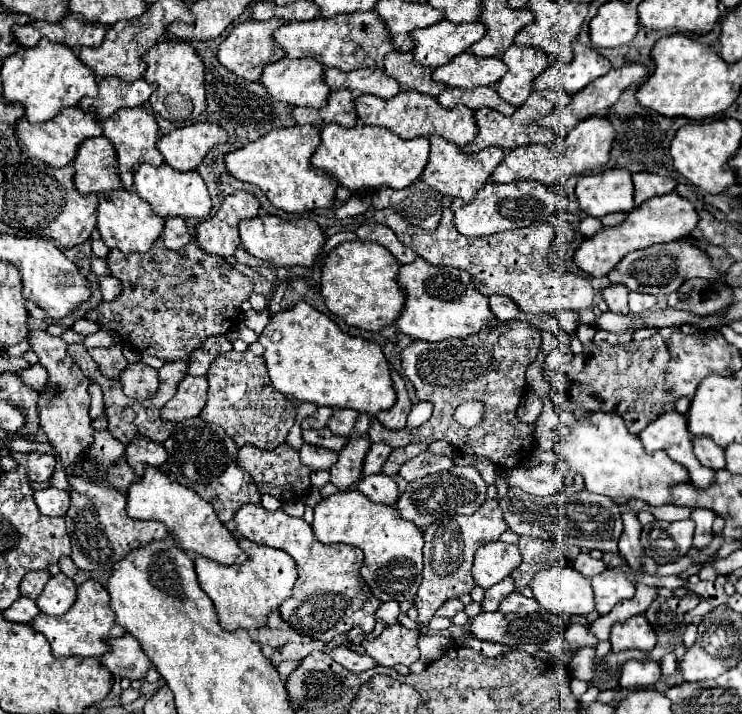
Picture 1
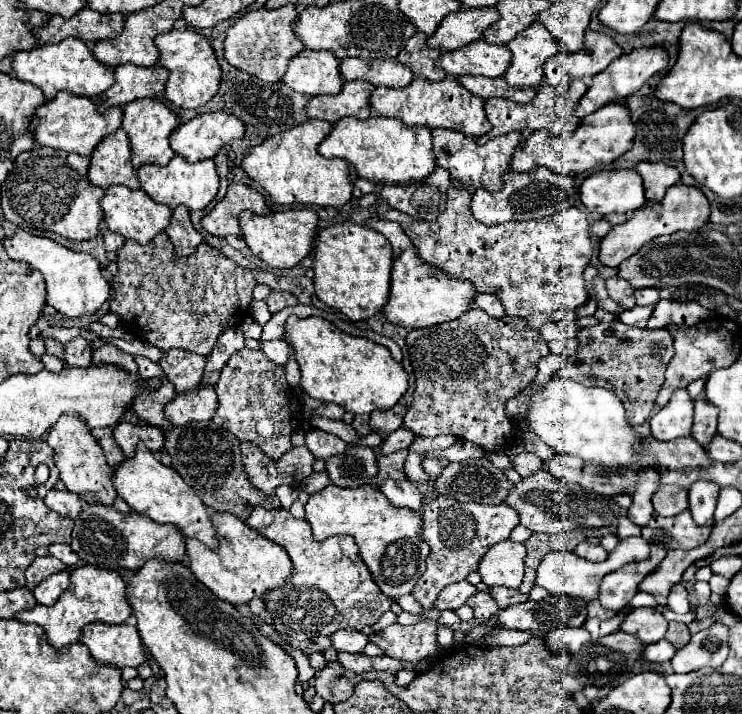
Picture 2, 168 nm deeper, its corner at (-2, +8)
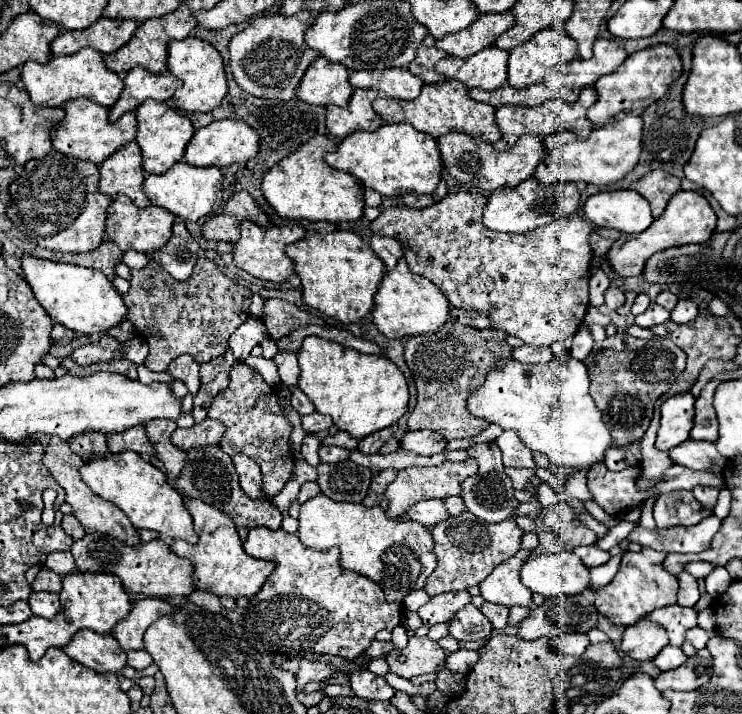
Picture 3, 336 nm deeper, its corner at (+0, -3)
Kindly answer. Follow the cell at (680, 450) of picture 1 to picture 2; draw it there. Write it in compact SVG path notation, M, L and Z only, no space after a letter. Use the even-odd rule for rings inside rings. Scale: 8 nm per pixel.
M677 389L671 401L649 421L651 435L657 441L669 441L675 437L691 435L693 401L685 389Z

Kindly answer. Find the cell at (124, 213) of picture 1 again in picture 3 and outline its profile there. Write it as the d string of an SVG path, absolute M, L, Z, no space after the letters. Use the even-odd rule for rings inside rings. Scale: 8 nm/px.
M119 194L119 196L115 196L115 200L109 206L107 236L121 250L135 250L135 252L151 254L151 252L155 252L167 244L173 224L175 224L175 216L171 212L165 212L165 208L157 208L153 204L147 208L137 208L127 196Z

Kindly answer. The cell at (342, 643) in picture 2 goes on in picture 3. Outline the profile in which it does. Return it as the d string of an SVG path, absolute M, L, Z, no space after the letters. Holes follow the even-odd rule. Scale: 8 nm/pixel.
M301 660L301 666L299 666L297 674L295 674L295 678L297 678L297 690L303 690L307 682L319 682L319 680L327 678L331 672L333 672L333 668L329 664Z

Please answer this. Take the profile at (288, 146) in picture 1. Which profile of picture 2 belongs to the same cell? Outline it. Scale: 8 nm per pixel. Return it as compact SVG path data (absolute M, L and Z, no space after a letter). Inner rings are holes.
M307 119L275 137L265 139L261 145L243 155L243 171L265 187L277 205L319 205L339 207L351 199L353 183L357 179L351 165L343 159L325 159L317 153L317 145L329 135L331 123L321 119Z

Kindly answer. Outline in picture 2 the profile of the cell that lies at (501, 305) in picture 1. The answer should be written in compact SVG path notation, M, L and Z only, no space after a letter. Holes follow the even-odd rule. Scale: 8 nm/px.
M477 293L475 297L475 307L483 309L487 315L491 317L503 317L505 315L505 307L499 301L499 297L495 297L493 293Z

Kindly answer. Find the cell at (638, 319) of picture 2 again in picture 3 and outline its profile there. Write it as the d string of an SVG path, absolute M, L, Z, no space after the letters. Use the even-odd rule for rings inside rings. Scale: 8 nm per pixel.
M653 302L643 316L637 316L637 318L635 318L635 324L639 324L641 328L651 328L651 326L655 326L655 324L659 324L659 322L665 322L669 316L671 316L669 310L661 308L659 304Z

